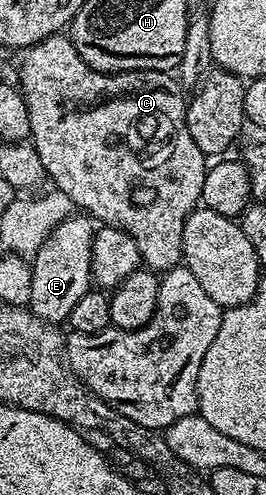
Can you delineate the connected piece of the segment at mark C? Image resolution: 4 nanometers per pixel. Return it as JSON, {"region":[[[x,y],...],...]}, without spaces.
{"region":[[[63,33],[51,34],[46,40],[27,47],[23,51],[24,63],[20,66],[20,79],[18,85],[24,94],[26,108],[30,108],[30,128],[32,129],[31,145],[35,146],[38,156],[44,165],[45,175],[52,178],[52,186],[61,190],[66,196],[70,196],[73,207],[85,215],[91,216],[97,223],[105,226],[117,226],[120,230],[126,230],[129,236],[138,244],[140,261],[149,270],[167,272],[174,266],[181,265],[182,257],[182,232],[185,217],[197,209],[201,201],[200,193],[206,173],[206,156],[194,144],[194,140],[188,131],[188,125],[184,119],[186,109],[186,94],[179,81],[168,74],[163,74],[163,69],[145,70],[143,68],[125,68],[119,72],[105,72],[88,66],[82,60],[82,56],[74,48],[71,37]]]}

